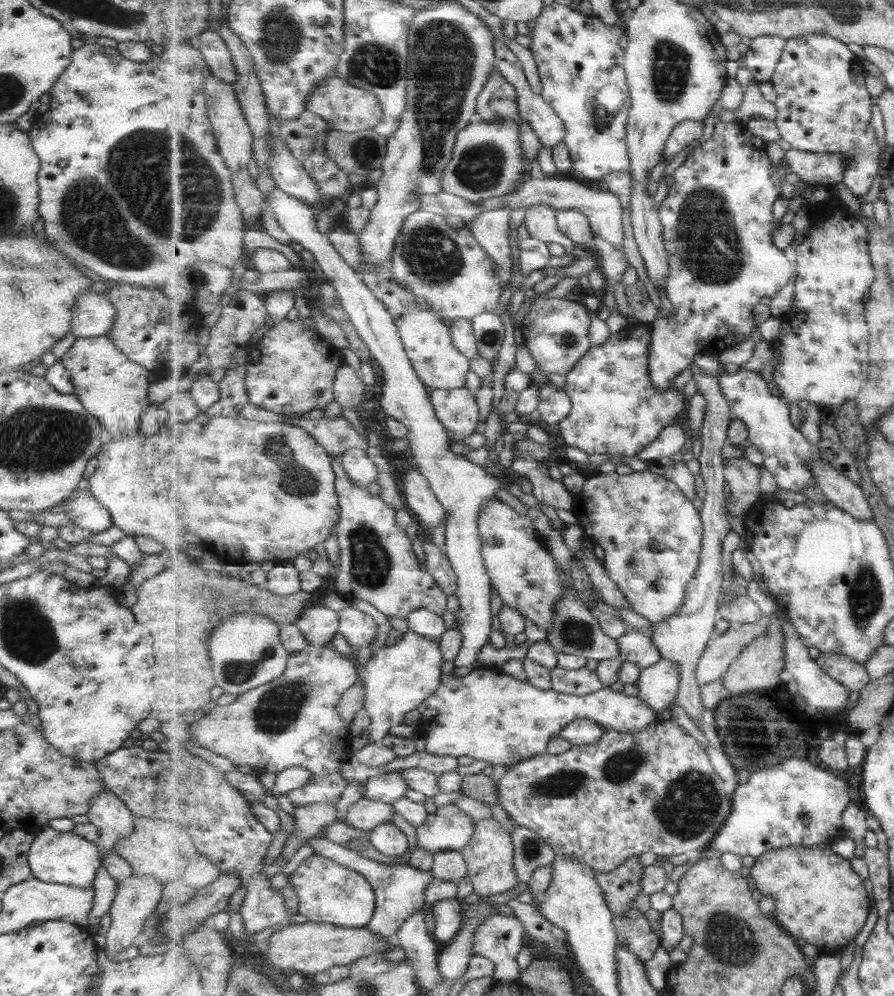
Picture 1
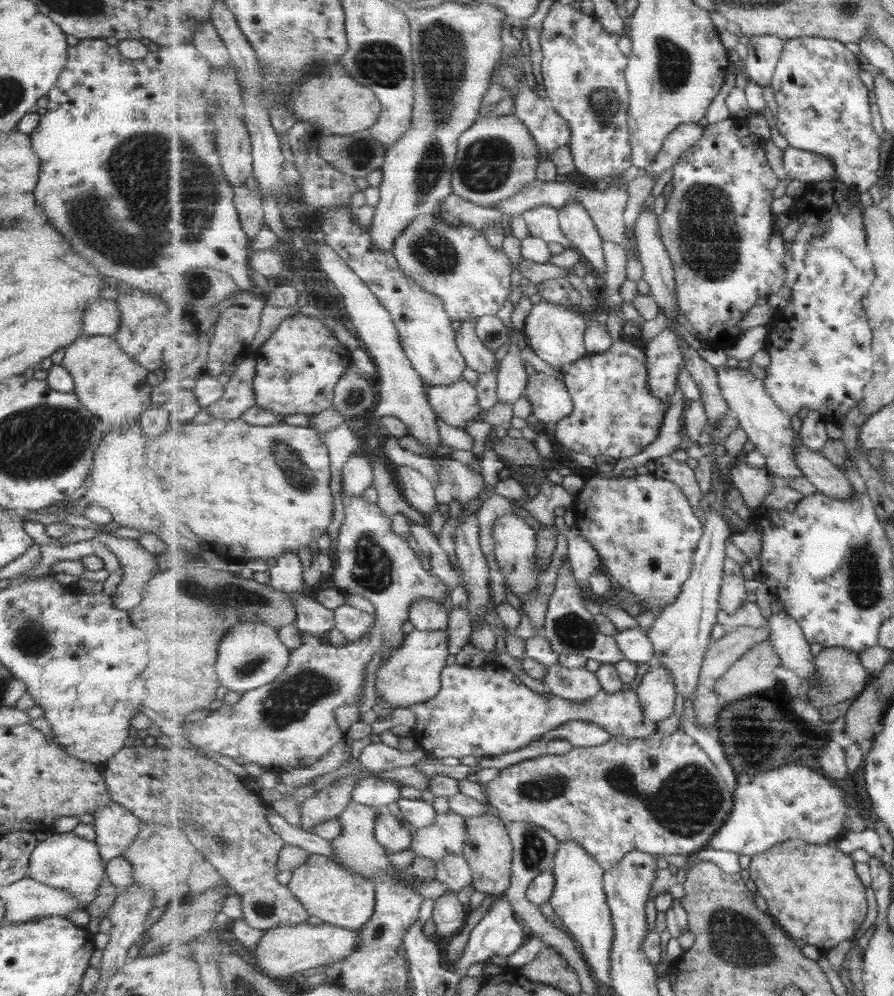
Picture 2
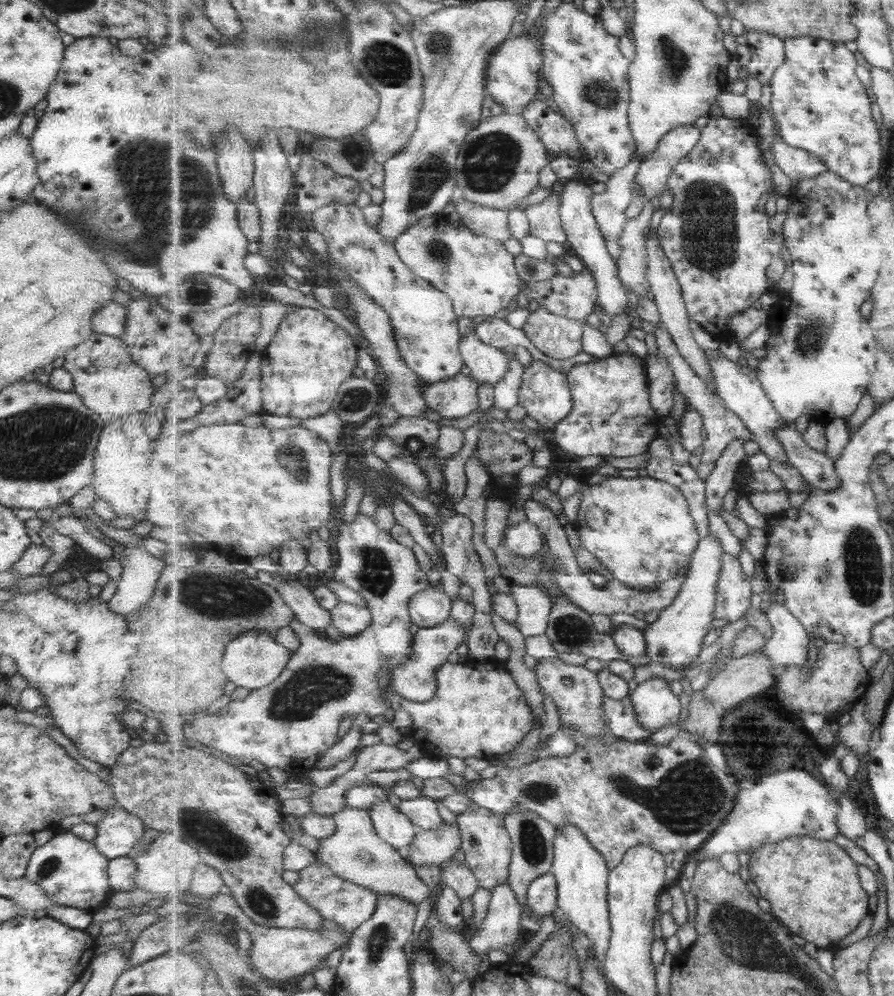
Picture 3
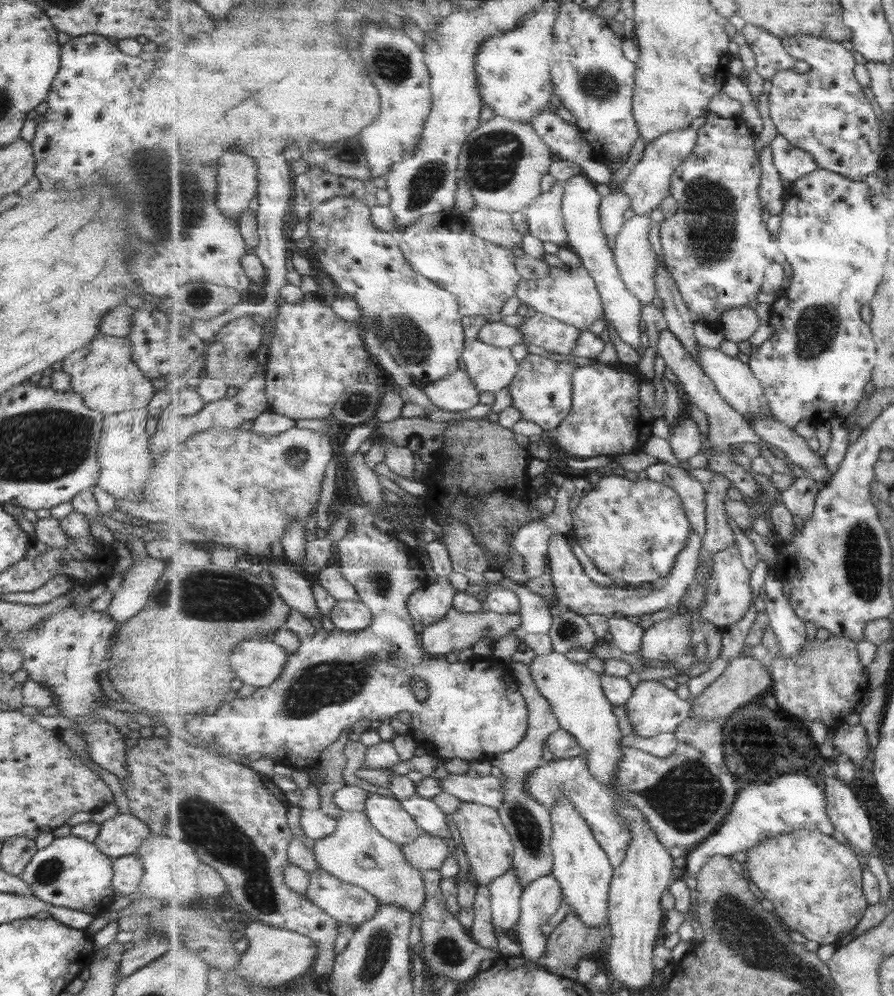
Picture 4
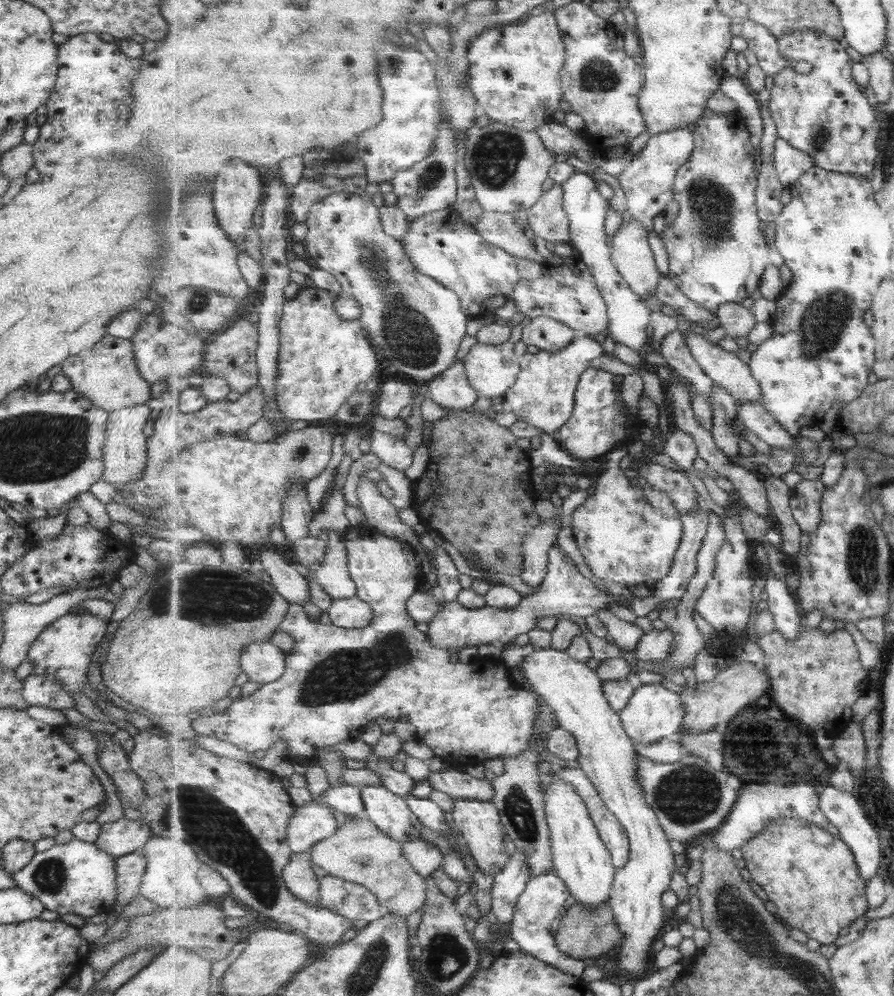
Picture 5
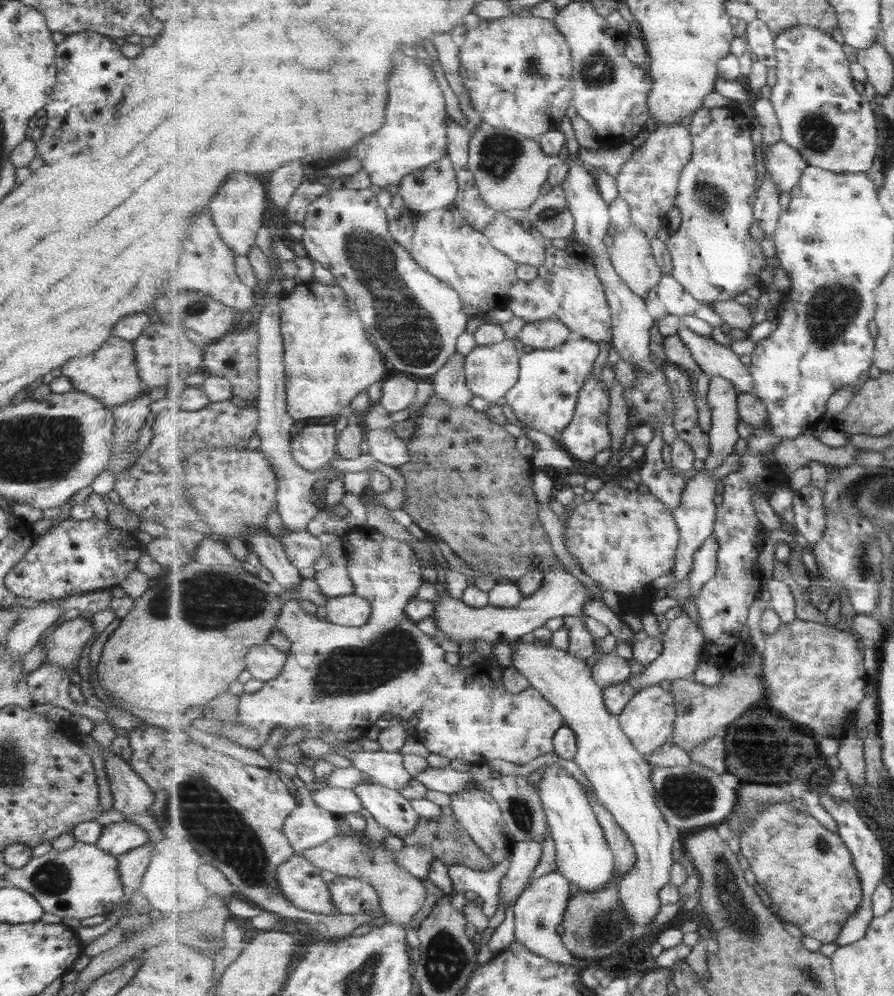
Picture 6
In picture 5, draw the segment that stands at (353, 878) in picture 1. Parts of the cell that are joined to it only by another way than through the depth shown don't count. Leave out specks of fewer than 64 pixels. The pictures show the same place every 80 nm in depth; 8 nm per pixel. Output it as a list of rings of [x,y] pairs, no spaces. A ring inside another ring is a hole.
[[[329,874],[317,880],[321,906],[352,921],[367,920],[371,923],[384,915],[384,908],[377,895],[360,883],[349,882]]]

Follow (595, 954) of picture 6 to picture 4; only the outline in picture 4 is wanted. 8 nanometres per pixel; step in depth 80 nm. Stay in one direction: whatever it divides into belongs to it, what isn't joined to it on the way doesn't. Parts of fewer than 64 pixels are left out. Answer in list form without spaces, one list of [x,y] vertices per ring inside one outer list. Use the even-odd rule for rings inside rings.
[[[570,910],[555,927],[554,931],[547,937],[547,951],[545,951],[545,957],[537,963],[544,966],[553,974],[570,979],[577,978],[577,973],[575,971],[571,972],[571,966],[575,968],[579,960],[585,957],[585,955],[599,952],[601,948],[605,947],[605,942],[609,942],[612,934],[610,922],[602,929],[596,929],[586,925],[586,922],[580,919],[580,916],[573,910]]]

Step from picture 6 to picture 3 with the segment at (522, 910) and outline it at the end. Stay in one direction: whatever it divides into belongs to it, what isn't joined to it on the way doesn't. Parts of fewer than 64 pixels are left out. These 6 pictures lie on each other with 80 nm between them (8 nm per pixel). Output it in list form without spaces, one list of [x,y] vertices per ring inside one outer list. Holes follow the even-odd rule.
[[[552,873],[537,878],[537,880],[529,886],[526,904],[528,904],[528,910],[530,910],[532,914],[536,914],[538,918],[543,918],[543,916],[550,915],[552,912],[559,913],[557,882]]]

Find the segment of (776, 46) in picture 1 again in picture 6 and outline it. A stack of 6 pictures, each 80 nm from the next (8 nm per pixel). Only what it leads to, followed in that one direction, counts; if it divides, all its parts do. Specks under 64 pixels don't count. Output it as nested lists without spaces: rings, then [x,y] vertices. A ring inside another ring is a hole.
[[[757,18],[747,24],[747,44],[756,58],[768,68],[774,68],[778,63],[776,55],[776,35],[766,22]]]

